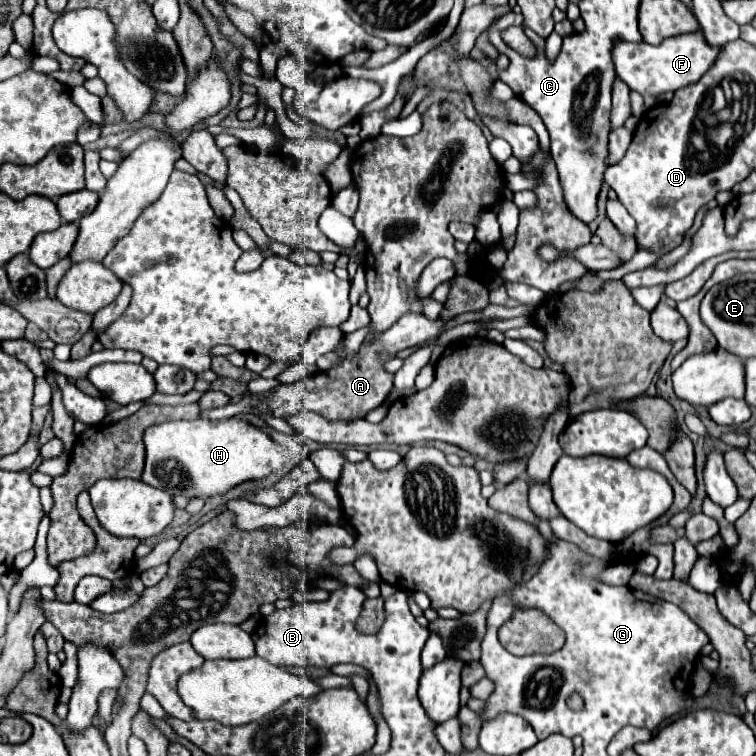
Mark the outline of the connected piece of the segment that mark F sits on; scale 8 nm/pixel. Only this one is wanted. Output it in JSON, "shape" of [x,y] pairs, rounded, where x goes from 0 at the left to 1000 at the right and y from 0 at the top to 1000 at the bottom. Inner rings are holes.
{"shape":[[[929,40],[915,45],[899,45],[894,50],[881,50],[870,61],[854,56],[825,56],[820,53],[810,63],[810,79],[815,87],[815,98],[833,114],[852,127],[854,140],[865,138],[865,127],[876,122],[894,122],[899,116],[921,111],[929,98],[947,82],[952,71],[952,61],[942,61],[934,56]]]}

